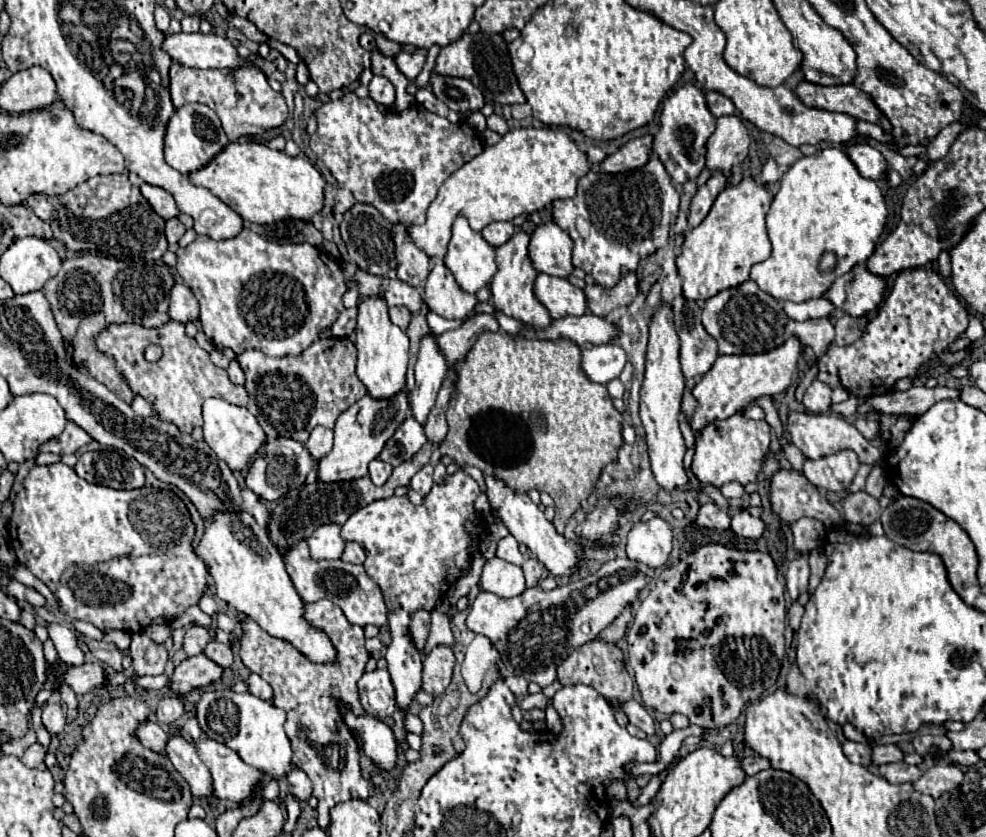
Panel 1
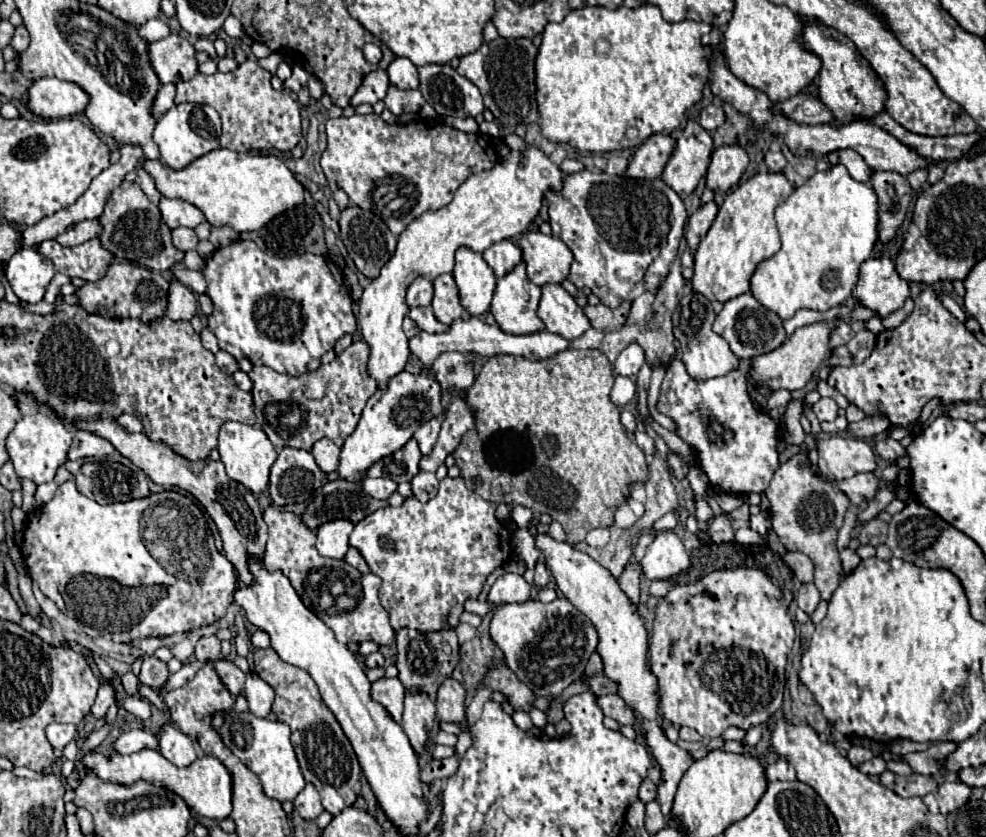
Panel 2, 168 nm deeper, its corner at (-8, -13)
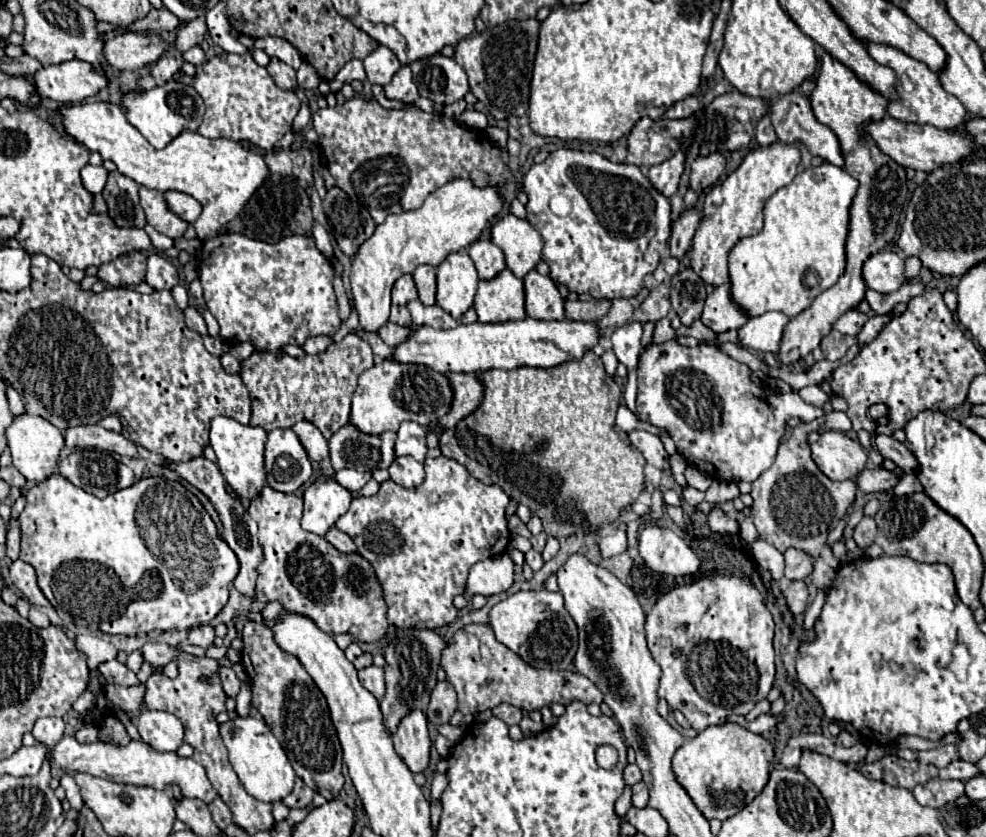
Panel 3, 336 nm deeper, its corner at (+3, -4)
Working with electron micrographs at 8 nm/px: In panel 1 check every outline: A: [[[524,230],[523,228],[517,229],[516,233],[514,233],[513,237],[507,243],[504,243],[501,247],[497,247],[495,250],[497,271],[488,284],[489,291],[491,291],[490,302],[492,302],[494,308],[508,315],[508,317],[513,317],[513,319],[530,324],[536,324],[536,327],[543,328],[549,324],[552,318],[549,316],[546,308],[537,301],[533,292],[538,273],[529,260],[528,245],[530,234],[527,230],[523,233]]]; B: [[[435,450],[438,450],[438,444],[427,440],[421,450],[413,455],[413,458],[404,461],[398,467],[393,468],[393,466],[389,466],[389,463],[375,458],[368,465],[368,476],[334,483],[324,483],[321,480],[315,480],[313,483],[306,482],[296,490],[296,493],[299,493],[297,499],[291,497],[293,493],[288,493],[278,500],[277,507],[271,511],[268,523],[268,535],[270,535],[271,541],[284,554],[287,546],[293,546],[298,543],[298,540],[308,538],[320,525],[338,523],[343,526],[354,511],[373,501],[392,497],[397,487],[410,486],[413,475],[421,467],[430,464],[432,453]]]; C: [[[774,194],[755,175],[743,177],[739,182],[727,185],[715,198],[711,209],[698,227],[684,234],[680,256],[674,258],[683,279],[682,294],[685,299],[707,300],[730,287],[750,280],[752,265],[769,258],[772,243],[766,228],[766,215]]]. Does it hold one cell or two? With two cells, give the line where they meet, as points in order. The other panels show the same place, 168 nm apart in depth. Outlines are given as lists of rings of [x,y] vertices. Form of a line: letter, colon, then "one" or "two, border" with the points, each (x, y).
A: one
B: two, border (393, 468), (387, 480), (380, 486), (375, 484), (368, 476)
C: one

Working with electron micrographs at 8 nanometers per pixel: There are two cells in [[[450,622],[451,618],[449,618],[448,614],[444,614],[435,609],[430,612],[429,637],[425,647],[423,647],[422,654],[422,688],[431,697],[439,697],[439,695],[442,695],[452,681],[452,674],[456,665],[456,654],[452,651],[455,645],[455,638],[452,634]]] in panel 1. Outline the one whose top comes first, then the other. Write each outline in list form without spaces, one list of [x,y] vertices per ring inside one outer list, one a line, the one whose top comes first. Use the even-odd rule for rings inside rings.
[[[435,609],[430,612],[429,637],[425,647],[423,647],[423,657],[428,655],[437,645],[454,648],[455,638],[452,634],[450,622],[451,618],[449,618],[448,614]]]
[[[437,645],[422,658],[422,688],[431,697],[439,697],[452,681],[456,665],[456,654],[444,645]]]

